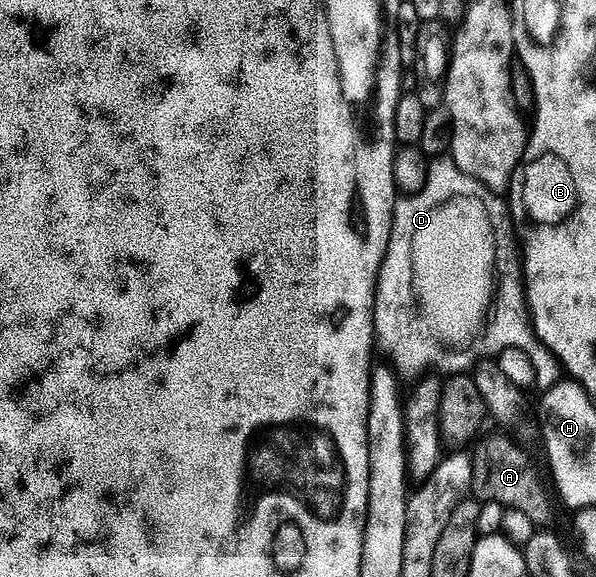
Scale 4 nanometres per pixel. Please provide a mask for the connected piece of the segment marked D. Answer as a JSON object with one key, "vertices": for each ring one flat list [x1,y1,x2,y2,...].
{"vertices":[[449,158,431,159,426,165,426,181,423,182,422,188,417,192,399,195,395,199,392,230,390,231,382,265,378,271,378,287,374,290,374,335,377,347,379,349,383,348,384,351,390,354,391,358,389,357,389,359,392,361,393,367,403,377,414,376,413,378,418,378,427,370,438,368,443,368,443,370,438,370,446,374,470,370,483,357,494,358,506,348,519,348,524,350,524,354,528,354,528,358,532,358,532,366,536,370,534,384,537,387,540,386,539,389,551,388,560,379,558,359,540,343,538,335,534,333,534,326,530,322,530,313,526,307,526,294,522,278,520,248,516,243,516,233,508,211,507,201,499,193,491,192,489,188,485,188,476,178,461,172,455,166,453,160]]}

